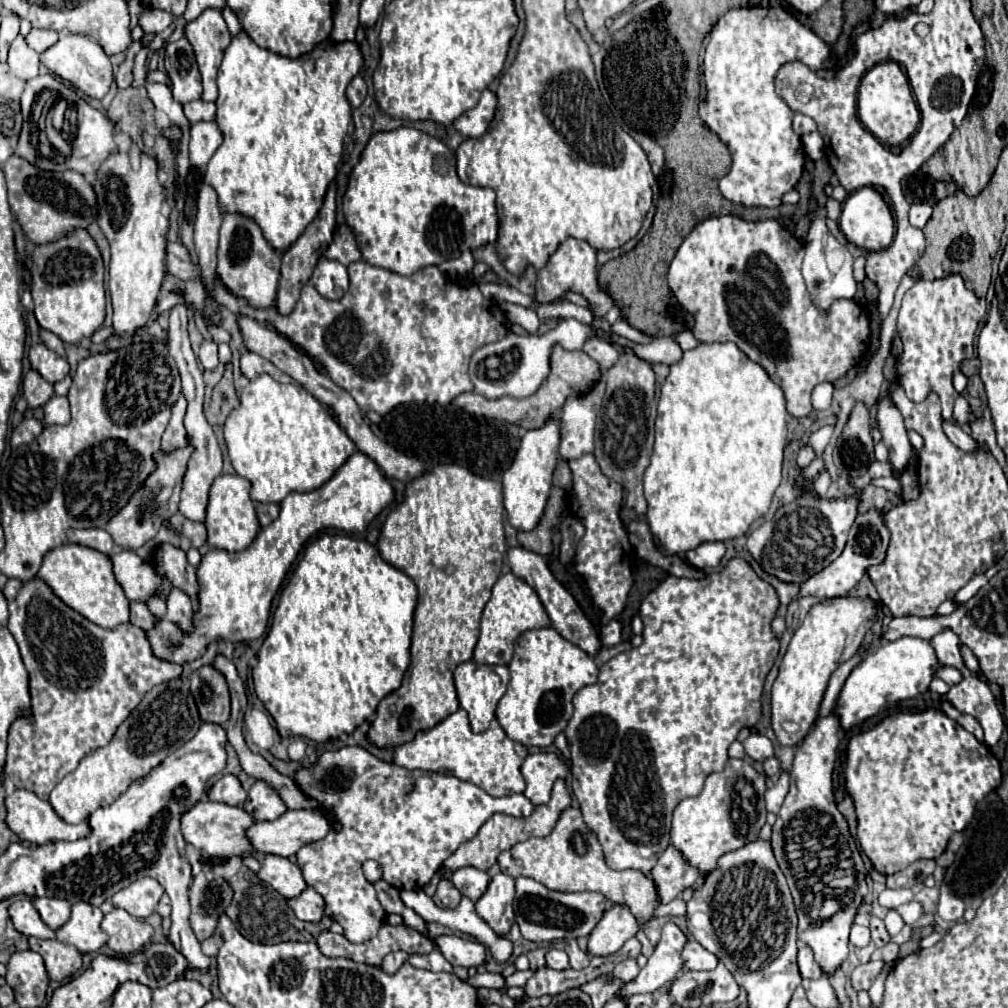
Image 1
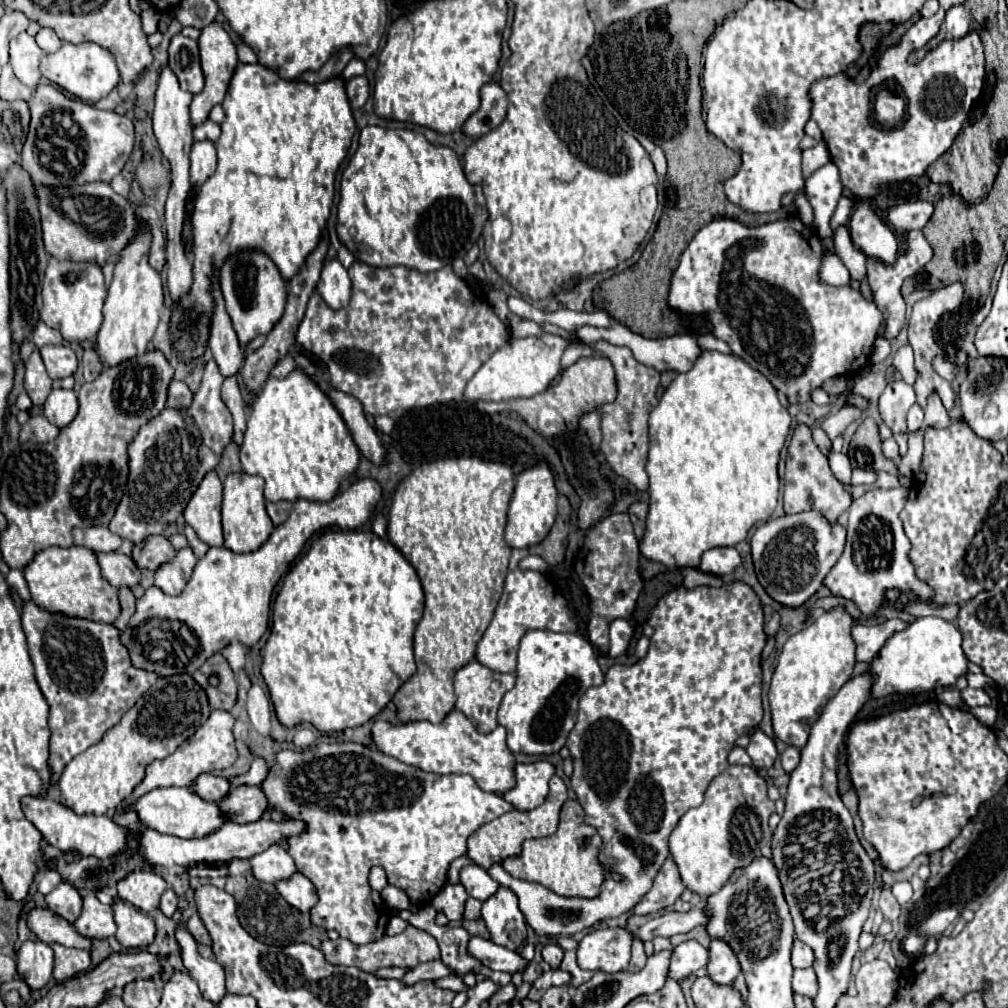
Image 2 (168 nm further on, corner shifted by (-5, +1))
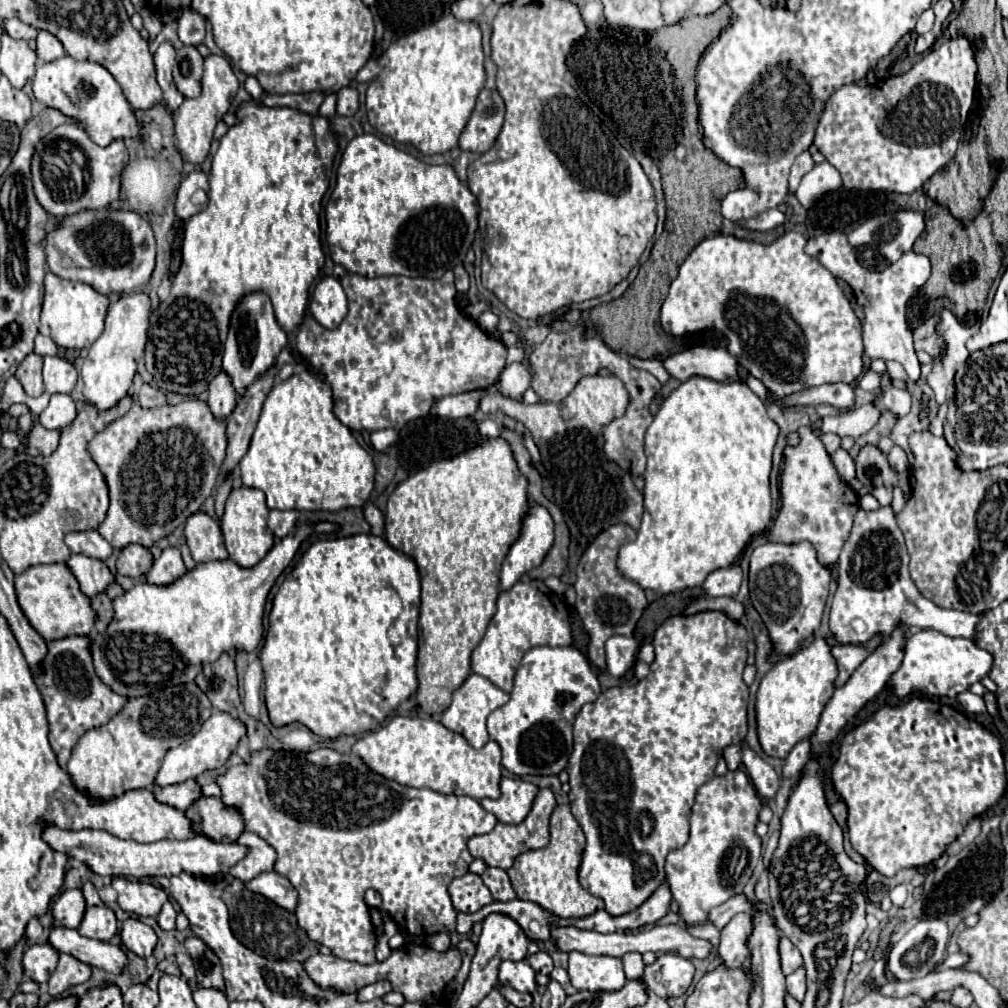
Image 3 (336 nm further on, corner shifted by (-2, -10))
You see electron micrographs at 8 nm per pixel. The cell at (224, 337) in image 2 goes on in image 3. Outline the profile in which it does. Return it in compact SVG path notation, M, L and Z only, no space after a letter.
M220 370L210 386L208 386L208 404L216 418L228 418L236 406L236 388L232 386L232 378L226 370Z

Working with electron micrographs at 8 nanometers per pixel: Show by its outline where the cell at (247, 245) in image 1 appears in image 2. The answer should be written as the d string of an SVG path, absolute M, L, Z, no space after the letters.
M241 251L229 257L221 269L221 291L241 349L245 349L249 341L253 341L257 335L269 333L279 317L283 317L287 285L281 279L273 261L261 251Z

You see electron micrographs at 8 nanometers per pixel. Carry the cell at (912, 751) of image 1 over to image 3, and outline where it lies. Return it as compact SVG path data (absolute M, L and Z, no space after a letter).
M912 698L908 704L896 706L896 708L884 706L868 722L850 730L840 742L840 756L832 768L832 782L848 806L848 832L850 832L850 842L854 850L862 854L864 860L874 870L878 870L882 876L888 876L888 878L892 878L902 868L924 866L924 864L938 860L944 854L944 850L962 834L964 826L978 814L986 812L992 804L996 804L1000 796L1006 792L1006 774L1004 774L1004 758L1002 758L1000 740L994 734L990 734L984 726L980 726L976 720L954 710L952 706L944 706L940 702L932 702L924 698Z

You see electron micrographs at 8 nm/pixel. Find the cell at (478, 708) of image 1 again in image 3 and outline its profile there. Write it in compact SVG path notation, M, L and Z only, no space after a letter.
M470 674L464 684L460 688L454 690L454 698L452 704L448 706L448 710L442 714L442 724L454 732L460 732L474 748L482 748L490 736L486 730L486 718L490 716L490 712L494 712L496 708L504 706L510 700L510 694L500 690L498 686L494 686L488 678L478 676L478 674Z

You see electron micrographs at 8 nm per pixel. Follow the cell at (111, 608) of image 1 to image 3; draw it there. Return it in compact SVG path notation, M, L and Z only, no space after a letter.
M38 564L26 568L20 576L14 578L18 604L26 614L32 628L44 640L58 640L66 636L86 636L94 630L98 620L96 610L90 604L90 598L82 594L76 576L68 564Z

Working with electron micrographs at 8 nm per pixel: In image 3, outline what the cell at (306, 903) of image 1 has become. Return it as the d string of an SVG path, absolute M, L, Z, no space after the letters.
M268 872L264 876L258 876L256 880L250 880L246 888L252 892L260 892L262 896L268 896L272 902L280 904L288 912L296 912L298 908L300 898L296 888L292 888L290 880L280 876L278 872Z

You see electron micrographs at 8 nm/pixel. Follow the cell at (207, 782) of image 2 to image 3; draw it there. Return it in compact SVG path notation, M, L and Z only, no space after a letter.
M186 780L184 784L176 784L176 786L168 786L168 788L154 786L154 796L164 804L170 804L178 810L186 810L202 796L202 788L198 786L196 780Z

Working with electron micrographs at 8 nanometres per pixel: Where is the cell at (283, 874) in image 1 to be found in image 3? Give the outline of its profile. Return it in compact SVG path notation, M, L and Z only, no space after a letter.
M244 832L238 838L238 842L248 846L250 852L244 860L240 860L240 864L236 864L236 868L230 868L230 874L240 878L242 882L250 882L264 872L274 872L276 852L268 842L264 842L260 836L252 832Z

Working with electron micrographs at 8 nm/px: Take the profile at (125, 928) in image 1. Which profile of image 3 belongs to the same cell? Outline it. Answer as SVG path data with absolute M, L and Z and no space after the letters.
M128 918L122 922L120 936L122 936L122 944L128 950L132 950L136 956L142 956L142 958L152 954L156 940L158 940L156 932L136 918Z

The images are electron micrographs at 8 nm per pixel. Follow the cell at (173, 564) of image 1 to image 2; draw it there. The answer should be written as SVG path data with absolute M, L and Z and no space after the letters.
M151 535L133 547L131 557L141 569L155 571L175 557L175 549L163 535Z

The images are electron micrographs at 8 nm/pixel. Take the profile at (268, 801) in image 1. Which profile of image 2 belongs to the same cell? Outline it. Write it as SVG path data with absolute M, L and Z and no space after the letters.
M239 785L233 787L223 801L217 803L221 813L235 821L235 823L251 823L259 821L261 815L267 811L267 799L259 787L249 787L249 785Z

